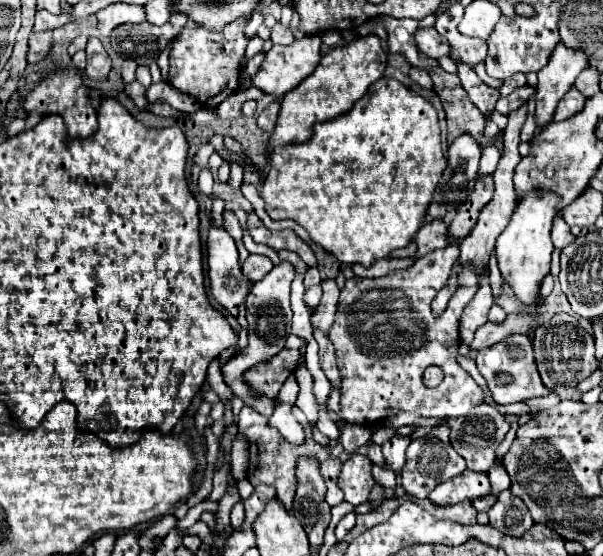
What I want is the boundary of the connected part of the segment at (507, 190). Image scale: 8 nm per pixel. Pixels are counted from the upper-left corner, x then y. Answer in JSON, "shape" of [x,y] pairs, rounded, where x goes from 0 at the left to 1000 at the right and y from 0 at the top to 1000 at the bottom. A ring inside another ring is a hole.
{"shape":[[[872,187],[866,194],[859,194],[859,198],[852,198],[842,212],[846,212],[846,219],[842,219],[842,230],[836,234],[836,277],[833,277],[833,284],[826,291],[823,309],[816,313],[819,317],[819,356],[796,381],[789,410],[773,428],[773,435],[763,435],[763,464],[760,464],[760,471],[763,475],[779,471],[786,478],[789,493],[796,493],[799,482],[809,478],[809,468],[813,468],[813,457],[819,450],[823,428],[839,410],[839,399],[846,396],[846,385],[852,381],[852,371],[856,371],[856,342],[852,342],[852,331],[849,331],[849,317],[852,317],[852,302],[866,288],[866,281],[859,273],[859,259],[862,259],[862,230],[866,230],[866,223],[872,216]]]}

